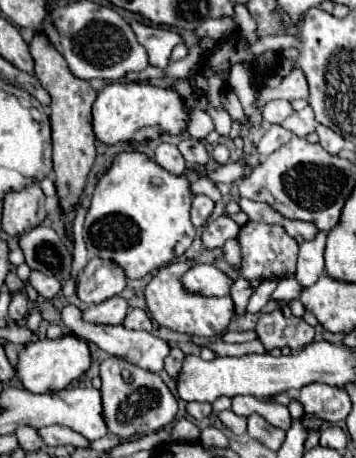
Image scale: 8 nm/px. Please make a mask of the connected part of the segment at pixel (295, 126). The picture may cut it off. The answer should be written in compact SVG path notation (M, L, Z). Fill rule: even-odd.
M307 105L303 111L297 111L297 113L293 113L291 117L287 117L281 125L283 125L287 131L295 133L297 137L307 137L309 133L315 131L317 121L315 121L315 117L313 117L313 109Z

